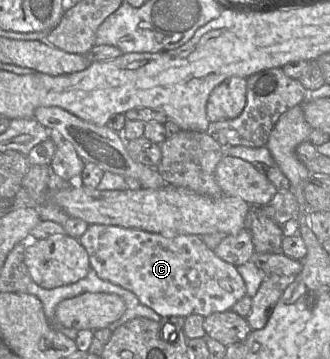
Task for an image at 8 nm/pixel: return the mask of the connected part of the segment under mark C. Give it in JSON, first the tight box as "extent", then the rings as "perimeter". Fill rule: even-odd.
{"extent":[78,224,247,318],"perimeter":[[[93,224],[88,226],[86,232],[78,240],[87,251],[90,266],[95,270],[99,278],[131,291],[137,296],[143,305],[155,311],[162,318],[169,318],[172,316],[187,317],[189,315],[200,315],[206,318],[216,312],[230,311],[239,300],[247,295],[245,282],[238,273],[236,267],[217,257],[214,252],[205,245],[201,237],[197,235],[163,236],[158,233],[151,233],[138,229],[123,228],[114,225]]]}

